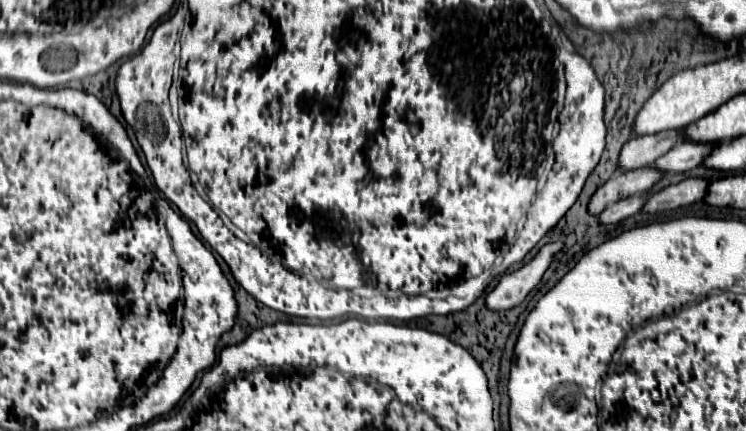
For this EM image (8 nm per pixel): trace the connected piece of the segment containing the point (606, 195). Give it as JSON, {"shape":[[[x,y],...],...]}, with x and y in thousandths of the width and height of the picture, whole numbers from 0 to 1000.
{"shape":[[[857,392],[857,397],[838,397],[830,406],[822,406],[811,429],[806,429],[790,462],[790,494],[806,499],[814,476],[822,476],[832,462],[840,462],[846,452],[859,452],[875,434],[878,420],[883,420],[889,401],[878,392]]]}

